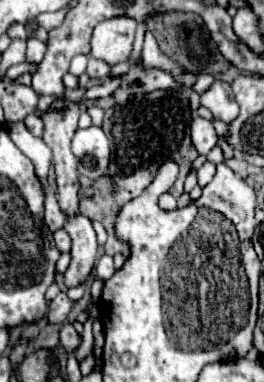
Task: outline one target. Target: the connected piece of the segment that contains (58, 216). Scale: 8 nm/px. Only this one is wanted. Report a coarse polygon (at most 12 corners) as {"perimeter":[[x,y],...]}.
{"perimeter":[[46,193],[46,221],[48,229],[60,229],[66,215],[58,205],[56,193]]}

